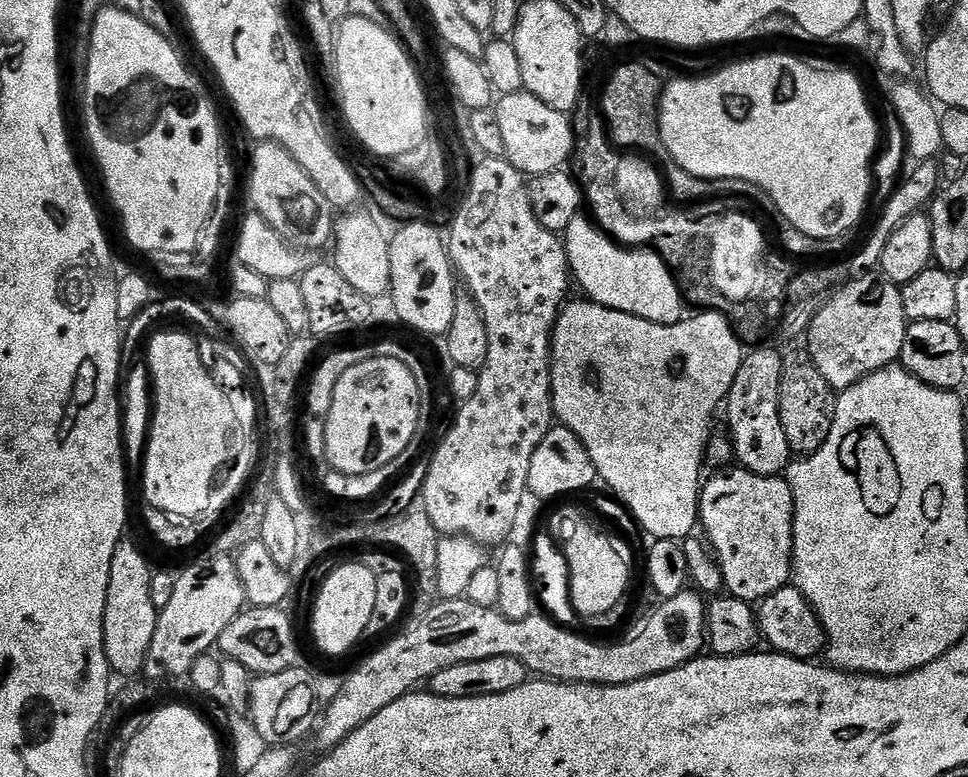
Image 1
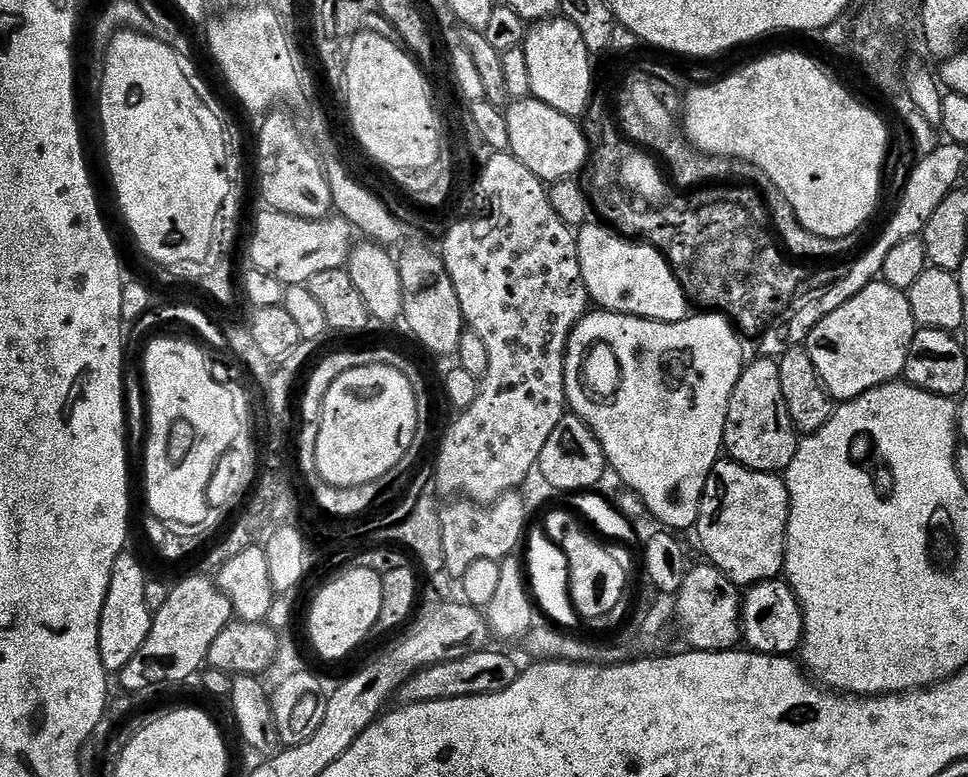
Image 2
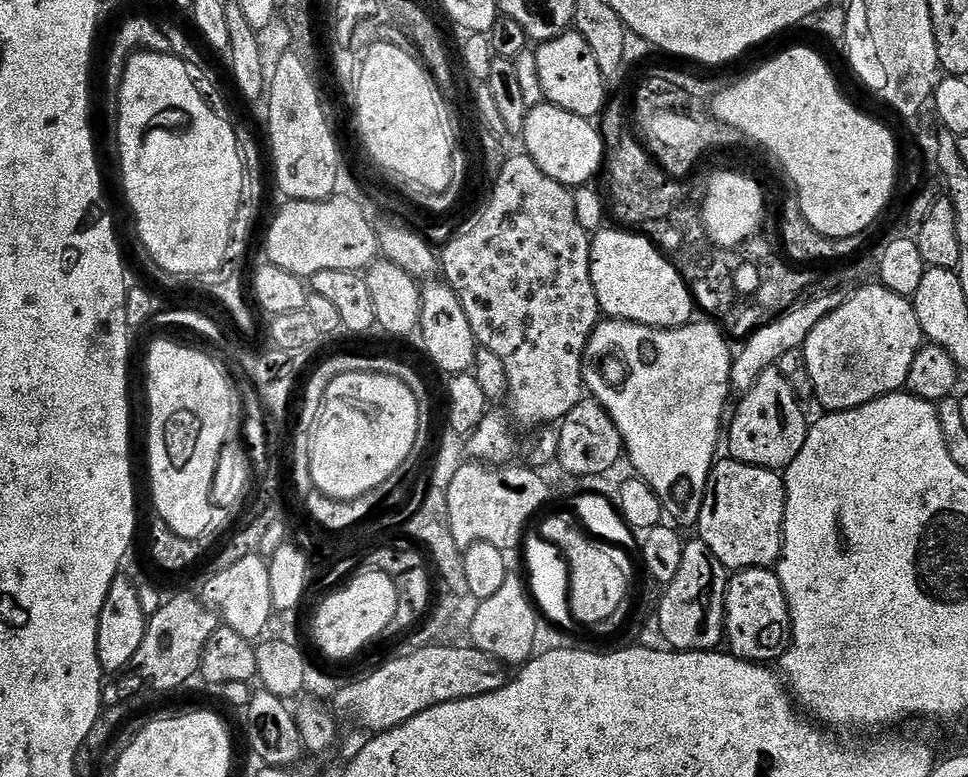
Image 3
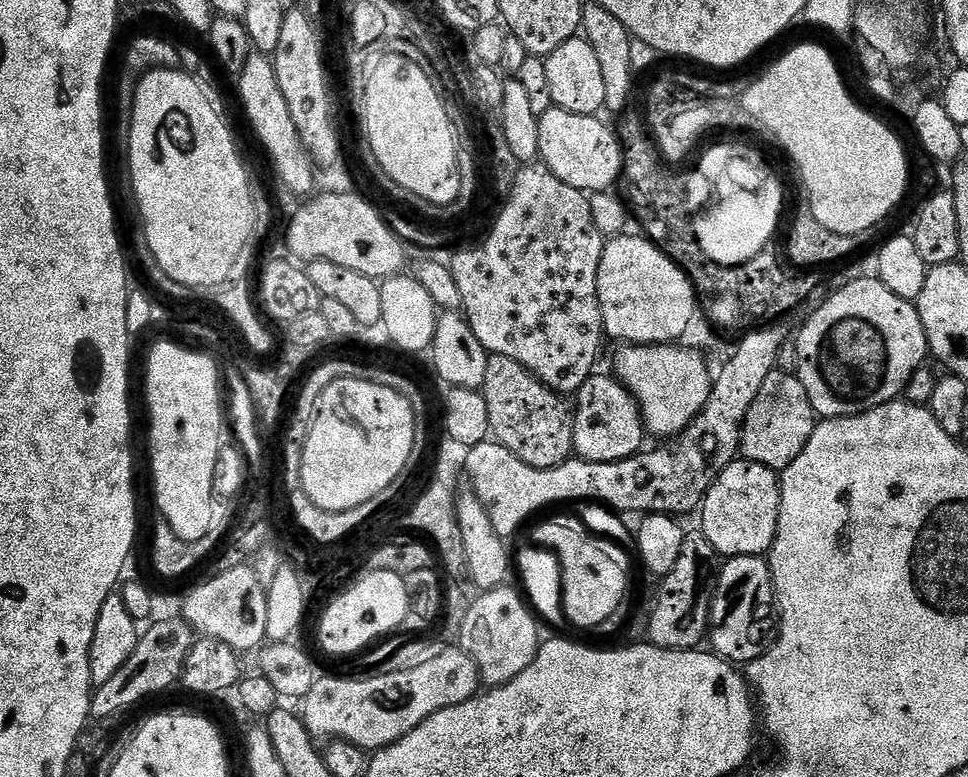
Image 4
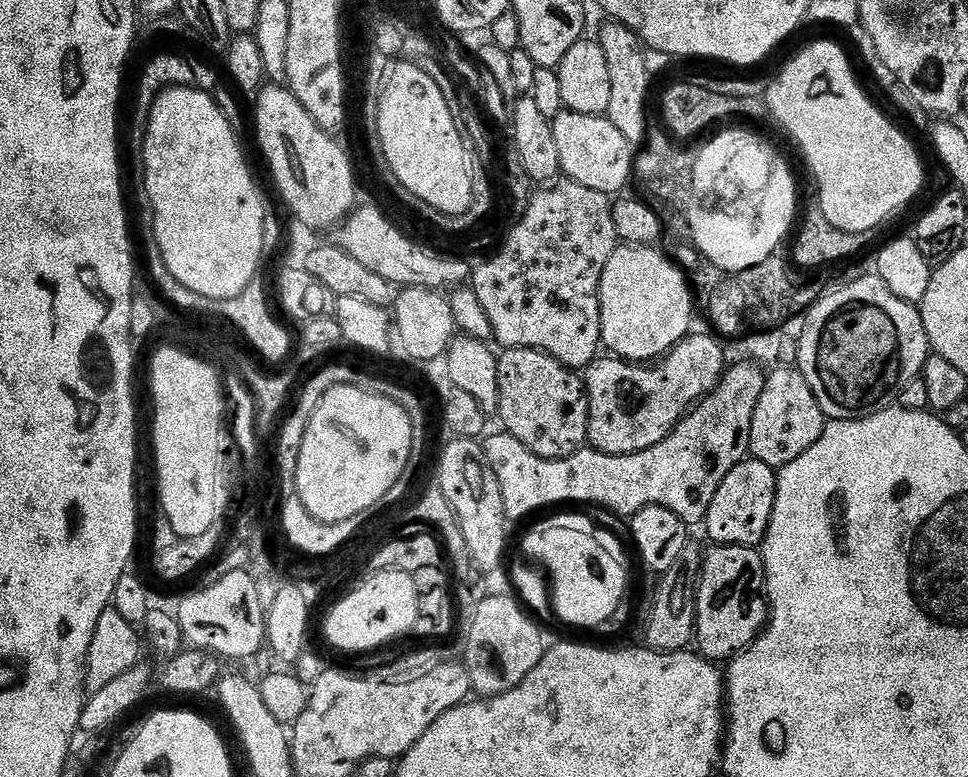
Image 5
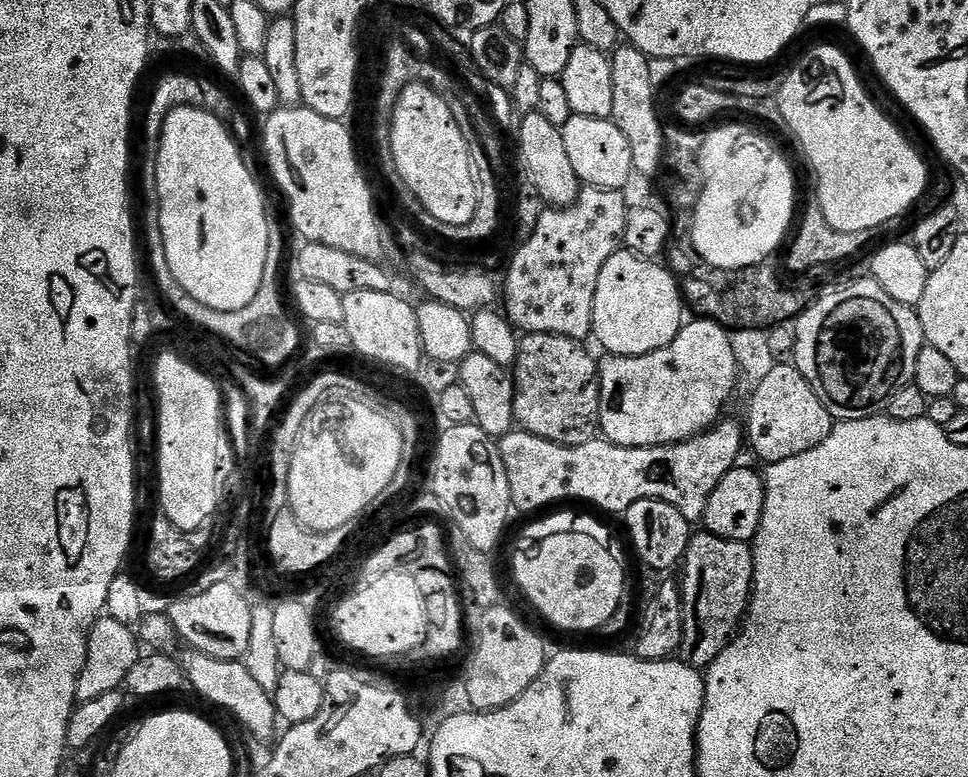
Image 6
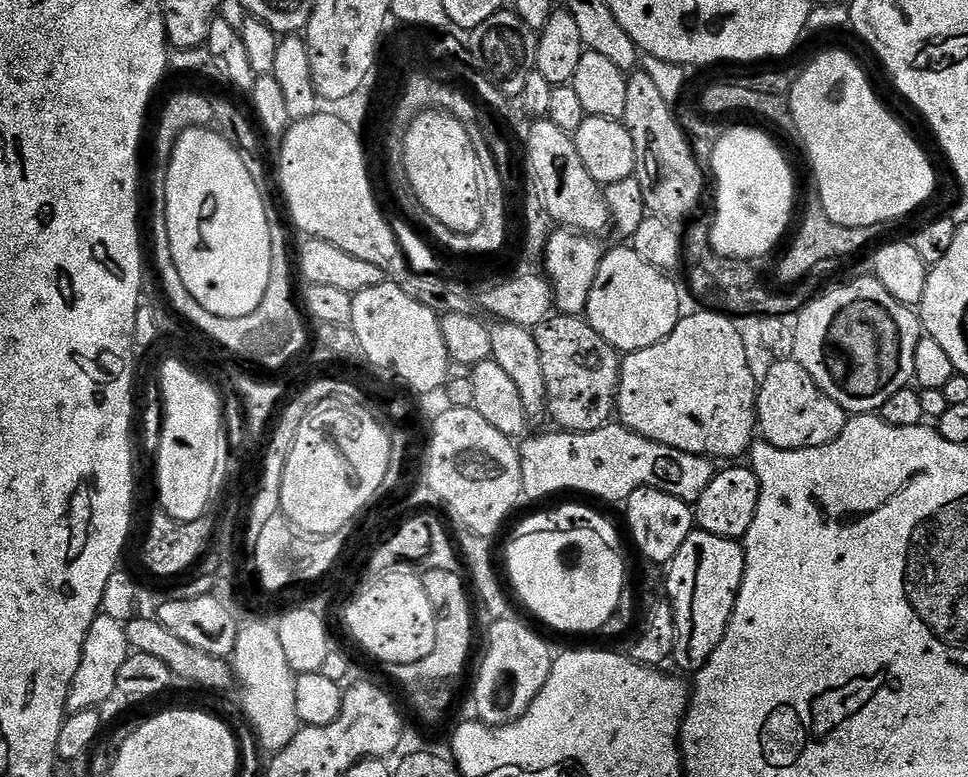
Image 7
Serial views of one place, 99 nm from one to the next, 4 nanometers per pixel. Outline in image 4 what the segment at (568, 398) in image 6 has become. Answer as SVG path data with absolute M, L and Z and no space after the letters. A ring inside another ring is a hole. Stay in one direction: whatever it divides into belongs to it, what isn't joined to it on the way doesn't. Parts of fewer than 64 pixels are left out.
M489 355L482 393L489 410L489 426L495 443L506 446L506 450L510 450L510 454L514 454L522 462L526 462L526 466L534 466L538 470L549 472L551 468L562 466L566 461L573 459L573 409L570 404L568 408L567 402L564 401L567 399L561 393L547 388L534 373L514 362L514 358Z

